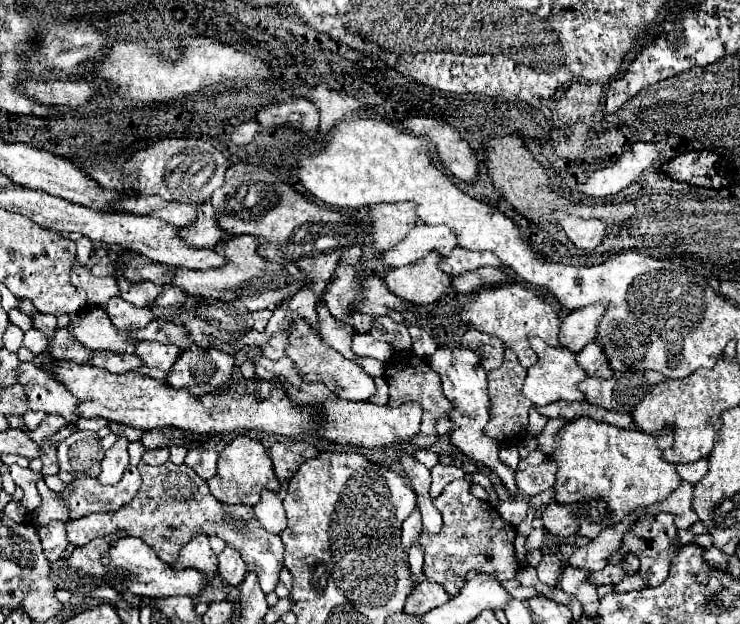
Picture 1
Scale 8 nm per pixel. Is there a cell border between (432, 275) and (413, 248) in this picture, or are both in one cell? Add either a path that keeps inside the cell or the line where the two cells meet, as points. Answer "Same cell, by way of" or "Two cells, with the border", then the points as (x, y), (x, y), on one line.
Two cells, with the border (387, 269), (402, 267), (405, 265), (409, 265), (409, 263), (420, 261), (421, 259), (424, 259), (431, 251), (434, 250), (441, 253), (442, 256)

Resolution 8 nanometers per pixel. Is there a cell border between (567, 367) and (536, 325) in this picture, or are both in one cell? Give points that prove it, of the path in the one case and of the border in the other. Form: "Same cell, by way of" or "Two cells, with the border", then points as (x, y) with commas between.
Two cells, with the border (527, 370), (529, 367), (538, 364), (537, 352), (531, 347), (529, 339), (538, 337), (551, 347), (562, 348)

